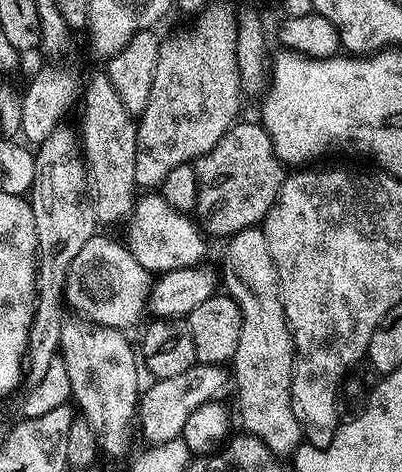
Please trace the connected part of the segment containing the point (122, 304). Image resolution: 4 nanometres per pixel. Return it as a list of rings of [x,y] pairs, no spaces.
[[[104,233],[93,235],[91,241],[87,241],[83,249],[79,249],[79,257],[75,257],[75,261],[71,261],[69,266],[68,290],[73,292],[82,287],[93,298],[97,307],[87,308],[84,318],[100,327],[129,329],[146,310],[150,286],[150,272],[145,271],[139,261],[135,261],[128,246],[115,243]]]

